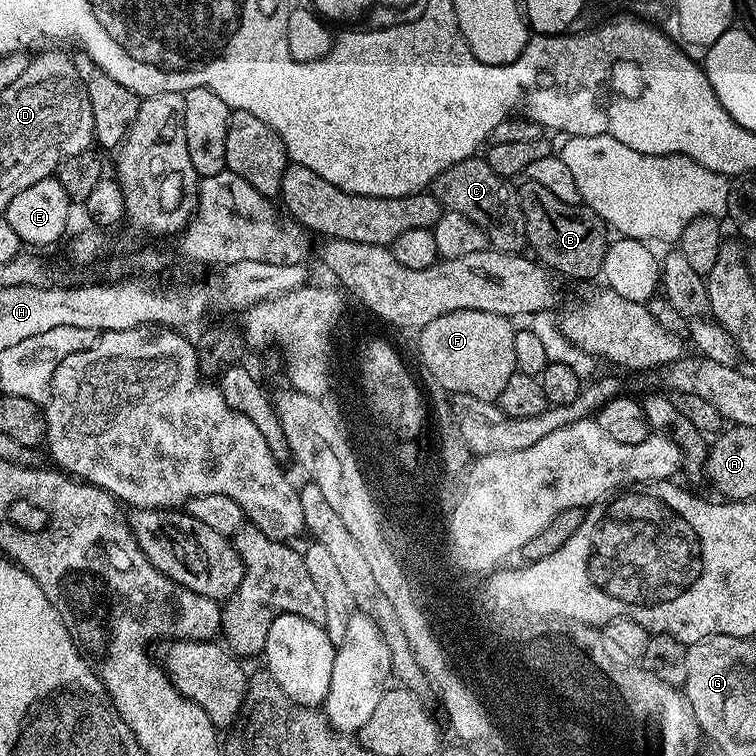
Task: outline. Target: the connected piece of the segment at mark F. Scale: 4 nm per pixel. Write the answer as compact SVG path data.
M454 310L450 314L442 314L442 318L434 318L434 322L430 322L426 327L419 329L418 336L420 341L417 342L416 348L420 351L420 360L424 363L424 368L448 391L448 394L457 396L473 396L479 400L490 400L493 402L499 401L502 390L506 386L506 382L510 382L510 378L516 373L516 359L514 358L514 338L516 337L517 329L512 328L513 321L509 317L502 314L490 314L486 310Z

